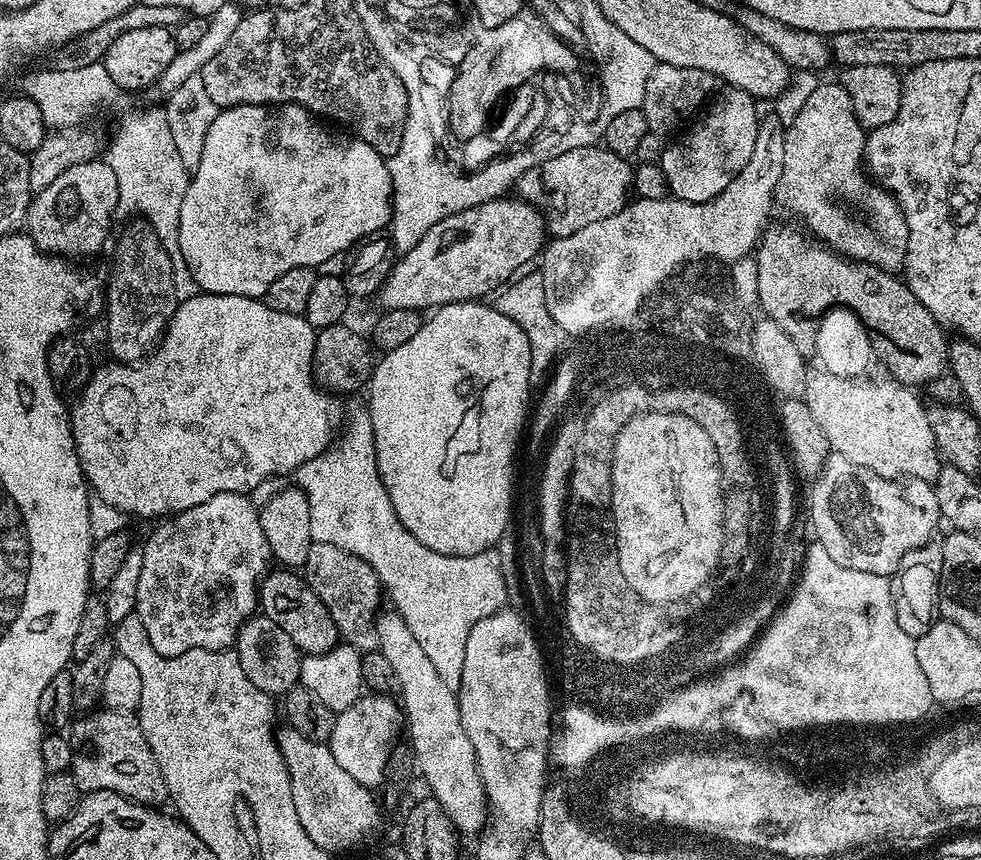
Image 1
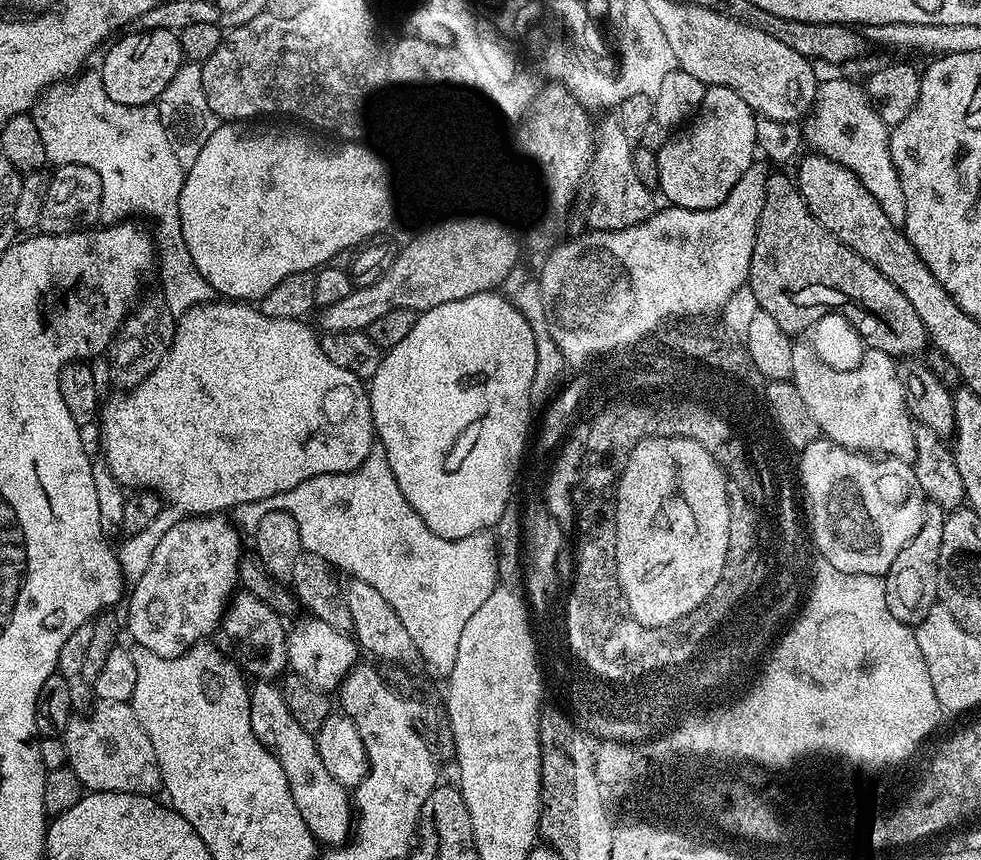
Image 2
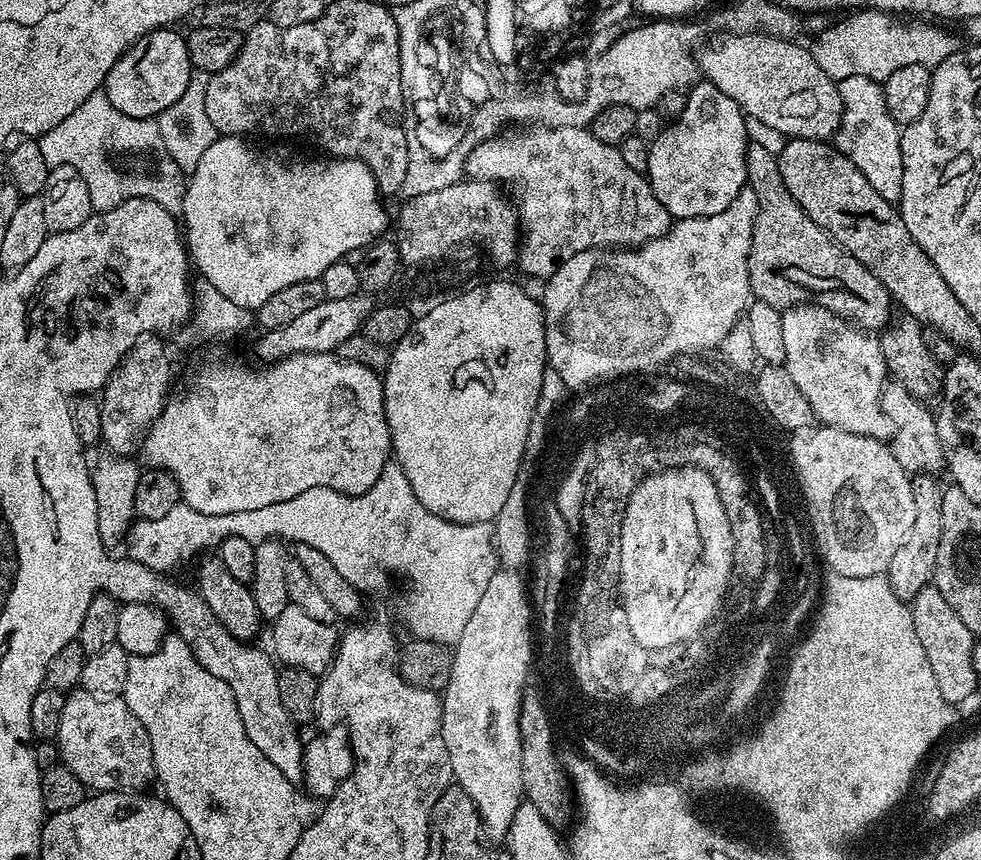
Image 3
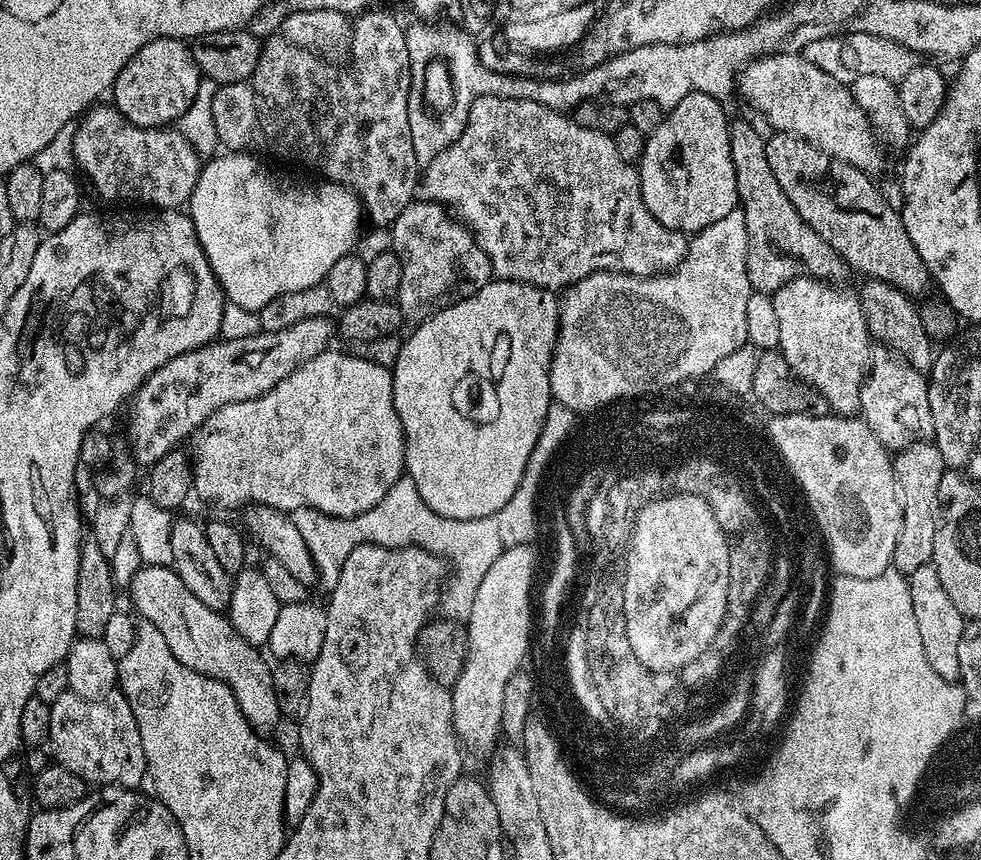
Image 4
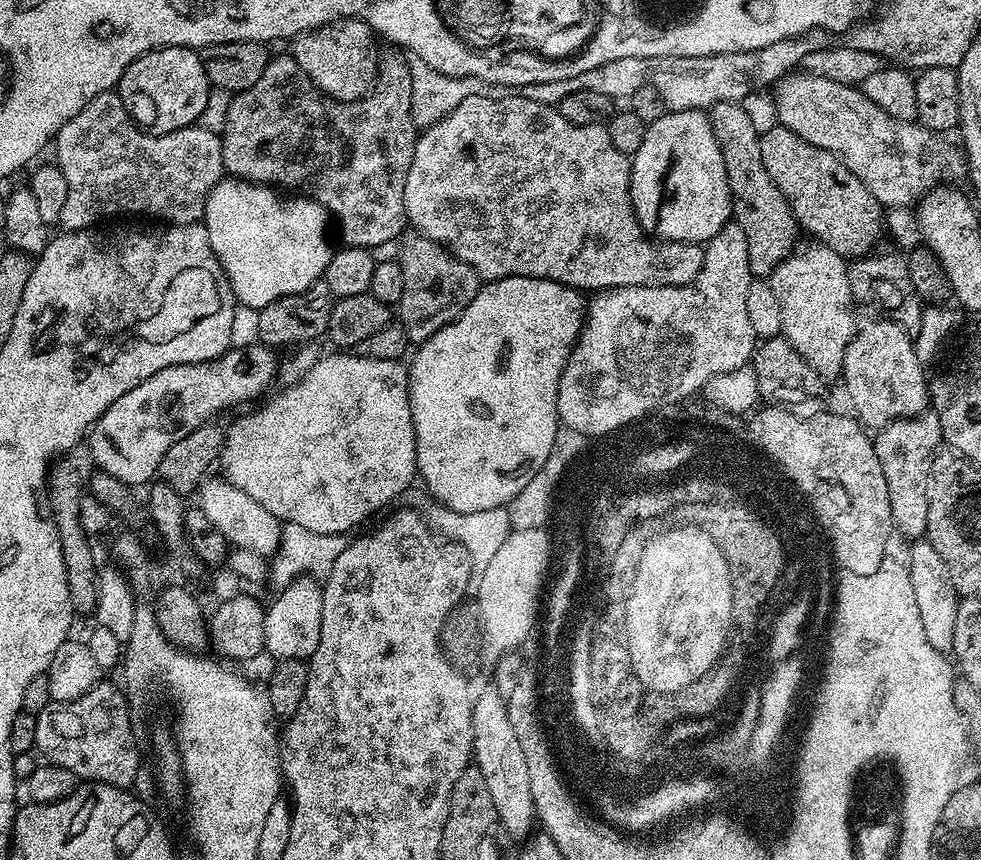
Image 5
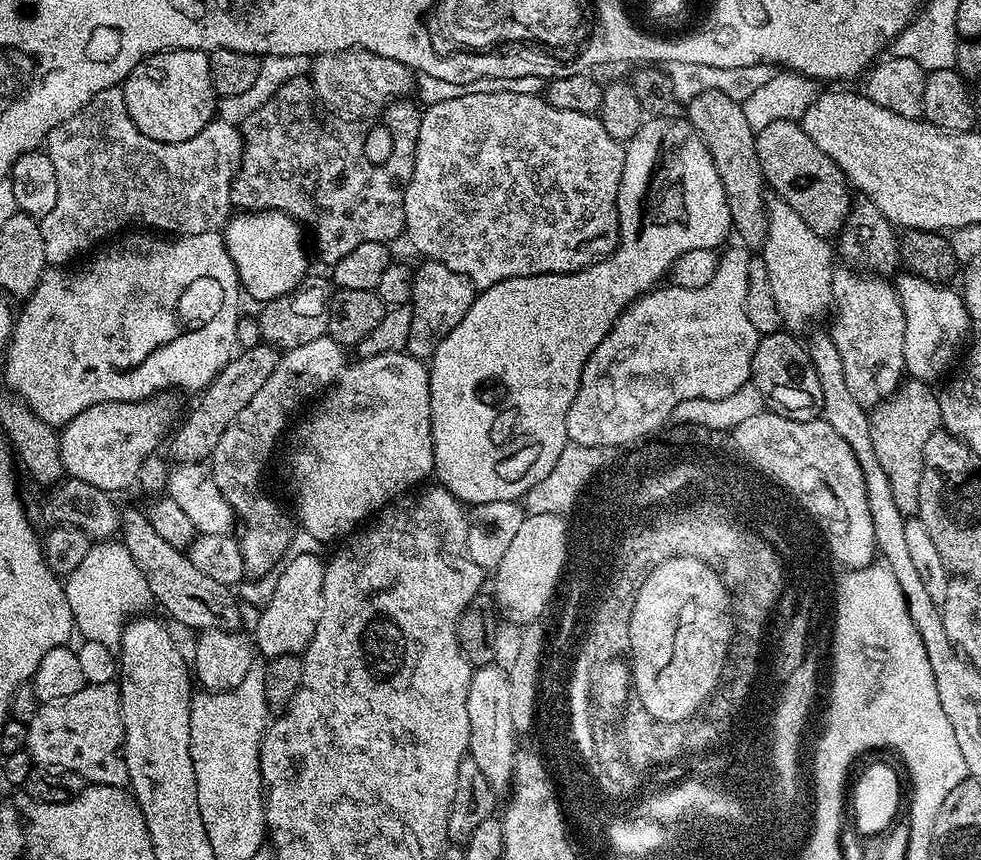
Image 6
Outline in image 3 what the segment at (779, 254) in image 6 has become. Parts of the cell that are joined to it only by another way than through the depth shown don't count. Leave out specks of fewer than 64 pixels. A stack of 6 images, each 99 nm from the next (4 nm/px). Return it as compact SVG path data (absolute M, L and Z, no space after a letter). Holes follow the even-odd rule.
M807 303L807 304L793 304L792 307L783 309L782 312L782 339L786 354L784 355L784 368L790 374L790 378L794 378L794 382L798 386L798 390L802 390L802 394L806 394L806 402L810 402L810 406L815 407L821 425L829 428L837 428L838 430L846 430L850 434L862 434L869 436L875 440L887 441L892 434L892 420L882 410L882 402L880 395L884 389L886 381L889 379L888 367L882 358L882 350L880 349L879 339L875 335L869 334L854 324L848 323L847 320L842 319L840 316L835 316L830 310L826 310L821 304Z

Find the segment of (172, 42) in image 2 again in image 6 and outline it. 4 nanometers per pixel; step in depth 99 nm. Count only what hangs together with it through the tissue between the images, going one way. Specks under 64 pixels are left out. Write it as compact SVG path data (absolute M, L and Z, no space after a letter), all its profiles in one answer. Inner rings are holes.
M174 48L171 52L147 56L138 66L134 66L122 87L126 98L126 110L130 118L134 118L134 126L138 126L138 130L142 130L146 138L154 138L158 142L186 142L197 136L218 112L218 97L210 78L210 62L206 52Z

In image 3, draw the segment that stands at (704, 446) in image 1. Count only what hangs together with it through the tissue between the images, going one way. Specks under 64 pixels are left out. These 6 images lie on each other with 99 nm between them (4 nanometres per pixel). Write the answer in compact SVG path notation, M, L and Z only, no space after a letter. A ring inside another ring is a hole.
M685 471L648 480L633 497L623 542L628 619L640 641L662 645L696 632L723 592L730 551L728 524L707 476Z

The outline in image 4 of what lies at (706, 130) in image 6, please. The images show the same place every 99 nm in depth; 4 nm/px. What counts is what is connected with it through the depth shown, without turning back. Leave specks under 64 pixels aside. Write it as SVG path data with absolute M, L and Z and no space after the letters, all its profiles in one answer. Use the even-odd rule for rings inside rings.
M733 119L728 125L730 158L734 162L736 199L746 218L746 274L753 292L774 294L794 278L811 276L814 280L840 282L846 273L844 260L817 232L794 210L786 198L770 162L766 159L765 133L760 133L748 120Z

